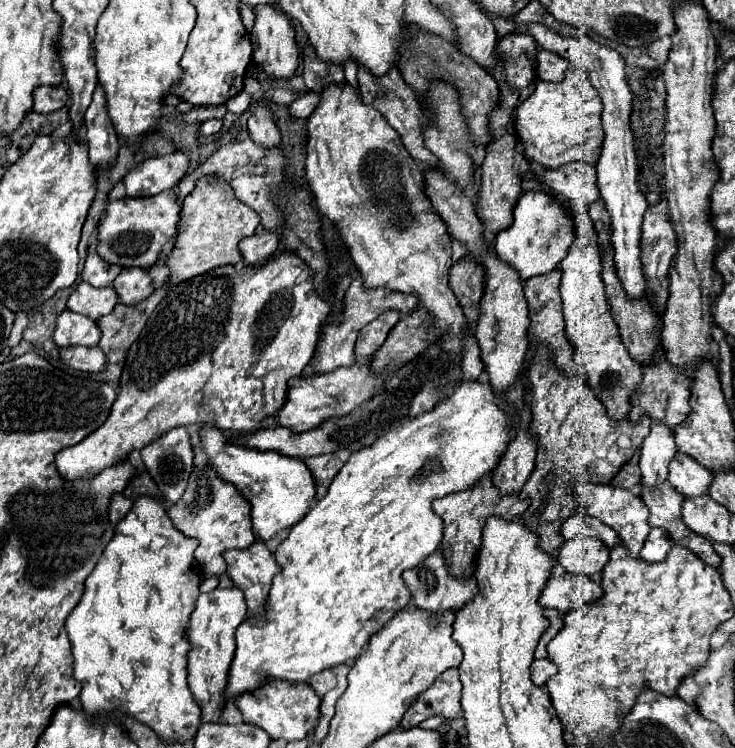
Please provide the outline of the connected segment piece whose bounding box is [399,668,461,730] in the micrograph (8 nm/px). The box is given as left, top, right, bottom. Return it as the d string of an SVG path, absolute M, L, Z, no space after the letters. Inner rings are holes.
M451 668L443 672L437 682L429 690L425 690L413 706L405 712L405 716L399 722L399 728L413 728L419 726L425 718L431 716L443 716L443 718L457 718L461 714L461 680L459 670Z

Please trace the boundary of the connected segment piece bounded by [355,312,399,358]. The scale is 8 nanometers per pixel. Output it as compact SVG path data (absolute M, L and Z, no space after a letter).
M385 312L375 322L367 324L359 332L357 346L355 346L355 358L371 358L377 352L377 348L381 348L389 330L393 328L393 324L397 324L397 320L399 320L397 312Z

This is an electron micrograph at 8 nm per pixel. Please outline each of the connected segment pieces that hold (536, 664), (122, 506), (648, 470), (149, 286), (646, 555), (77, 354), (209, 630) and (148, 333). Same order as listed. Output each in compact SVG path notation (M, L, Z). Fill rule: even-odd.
M547 658L545 660L533 660L533 664L531 664L531 680L533 680L533 684L543 686L545 680L549 676L553 676L555 670L557 670L555 664L551 664L551 660L547 660Z
M117 494L113 496L113 504L111 504L111 512L109 512L109 518L113 524L117 524L129 510L131 510L133 502L129 498L125 498L123 494Z
M653 424L641 448L641 484L655 490L669 476L669 462L677 452L675 436L663 424Z
M123 268L113 282L115 292L123 304L139 304L153 294L153 282L143 268Z
M653 528L647 536L647 540L645 540L643 550L639 552L639 558L645 560L645 562L655 564L655 562L665 560L669 550L671 550L671 540L669 540L669 536L665 536L665 530Z
M67 346L59 350L61 362L69 368L81 370L81 372L101 372L107 366L107 358L101 348L85 348L85 346Z
M215 588L207 594L201 594L197 606L191 614L187 636L191 642L189 652L189 688L195 698L201 702L205 722L219 722L225 708L225 684L229 676L229 666L235 654L235 630L245 620L247 604L239 588Z
M291 252L273 256L273 260L261 268L245 266L237 274L237 270L221 266L171 286L127 354L121 374L121 392L109 418L81 444L61 450L55 456L57 470L67 480L91 478L177 426L215 424L223 430L233 430L233 434L249 434L263 428L263 420L275 418L283 408L287 400L287 382L303 376L309 366L321 324L327 320L329 310L331 304L315 294L309 266Z

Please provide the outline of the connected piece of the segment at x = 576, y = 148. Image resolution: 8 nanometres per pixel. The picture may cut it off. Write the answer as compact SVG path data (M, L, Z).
M539 50L537 54L537 82L535 82L535 92L517 106L517 134L521 138L521 144L525 148L525 158L529 162L537 162L545 168L559 168L565 166L569 162L587 162L587 164L597 164L599 154L601 154L601 144L603 144L603 126L601 126L601 112L603 112L603 104L599 94L595 92L589 74L585 72L585 68L579 66L571 66L567 68L569 62L553 52L545 52Z

